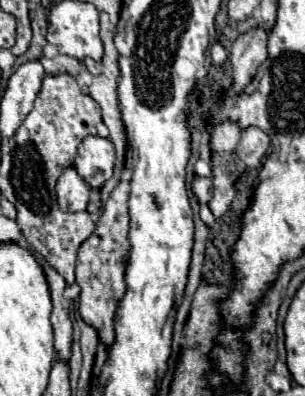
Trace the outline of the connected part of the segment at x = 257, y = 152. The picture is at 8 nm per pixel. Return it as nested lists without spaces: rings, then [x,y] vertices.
[[[250,126],[250,128],[242,130],[240,144],[234,154],[246,164],[246,168],[256,168],[264,160],[268,148],[270,148],[268,134],[264,134],[256,126]]]

